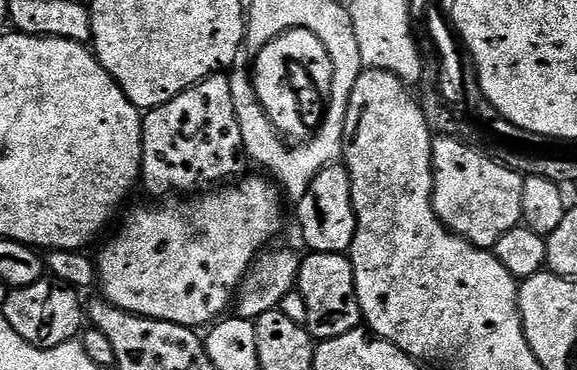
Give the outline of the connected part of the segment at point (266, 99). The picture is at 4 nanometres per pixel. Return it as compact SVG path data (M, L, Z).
M290 28L285 34L273 38L273 42L262 45L255 56L255 72L253 71L254 86L259 103L272 120L279 135L291 142L299 142L308 135L307 124L303 121L303 112L299 109L299 96L291 85L291 67L300 64L307 68L315 88L321 97L327 98L333 81L333 66L329 58L329 50L307 28Z

